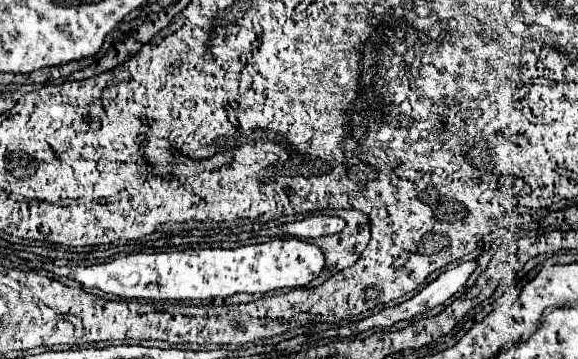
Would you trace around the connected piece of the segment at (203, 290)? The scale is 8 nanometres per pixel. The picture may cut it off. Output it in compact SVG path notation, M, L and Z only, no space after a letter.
M275 238L271 242L239 246L231 250L223 248L187 249L183 252L161 252L157 254L131 253L115 258L105 264L94 266L56 267L52 271L59 276L68 276L83 282L87 288L101 292L137 298L137 300L193 300L193 298L227 298L239 292L267 294L281 288L299 288L315 280L325 266L323 250L311 242L297 238Z

